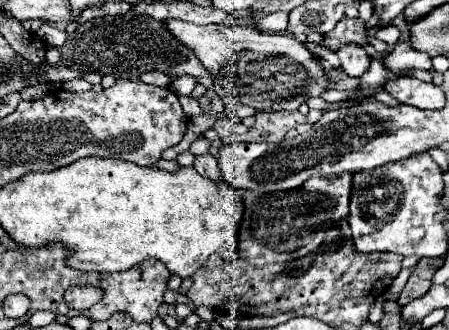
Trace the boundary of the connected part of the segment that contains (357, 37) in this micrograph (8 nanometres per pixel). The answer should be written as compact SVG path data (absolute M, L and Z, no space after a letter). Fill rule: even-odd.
M342 17L340 23L330 33L324 35L324 45L328 49L336 51L340 43L358 43L358 45L364 45L366 43L364 21Z

